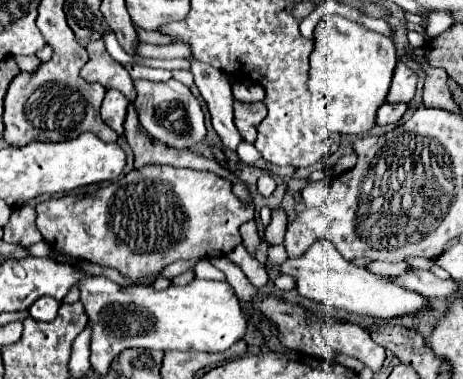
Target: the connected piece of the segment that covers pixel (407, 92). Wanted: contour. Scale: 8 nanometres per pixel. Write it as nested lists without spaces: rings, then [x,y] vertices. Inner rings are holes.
[[[399,61],[395,67],[395,75],[389,87],[387,101],[389,103],[409,103],[415,97],[415,89],[417,89],[417,73],[407,63]]]

